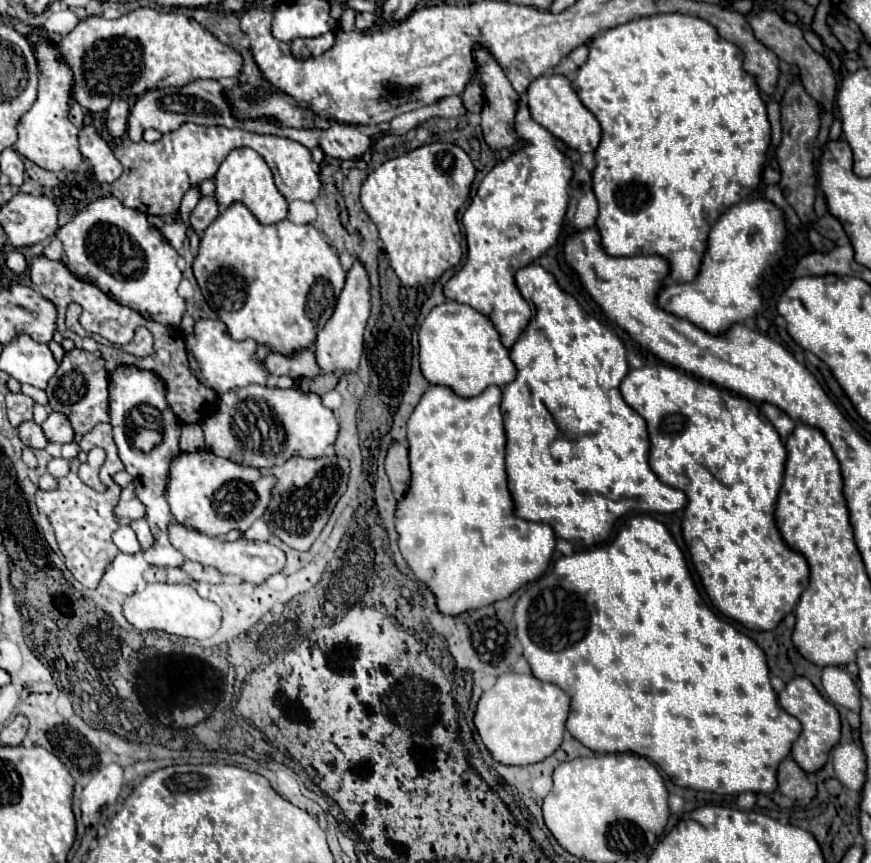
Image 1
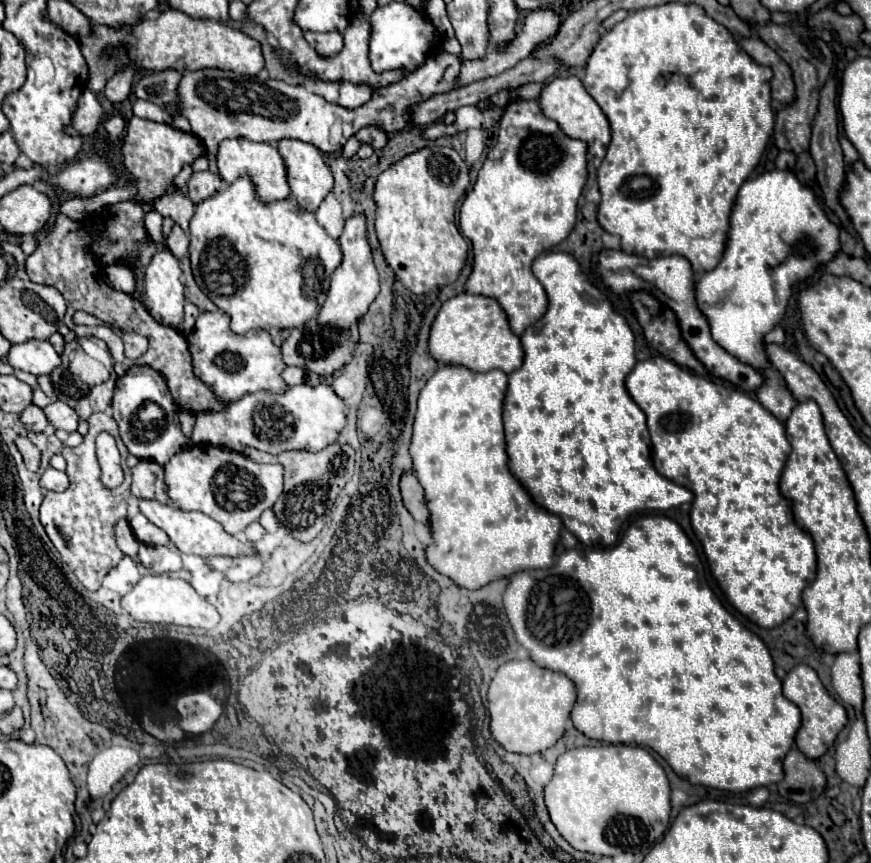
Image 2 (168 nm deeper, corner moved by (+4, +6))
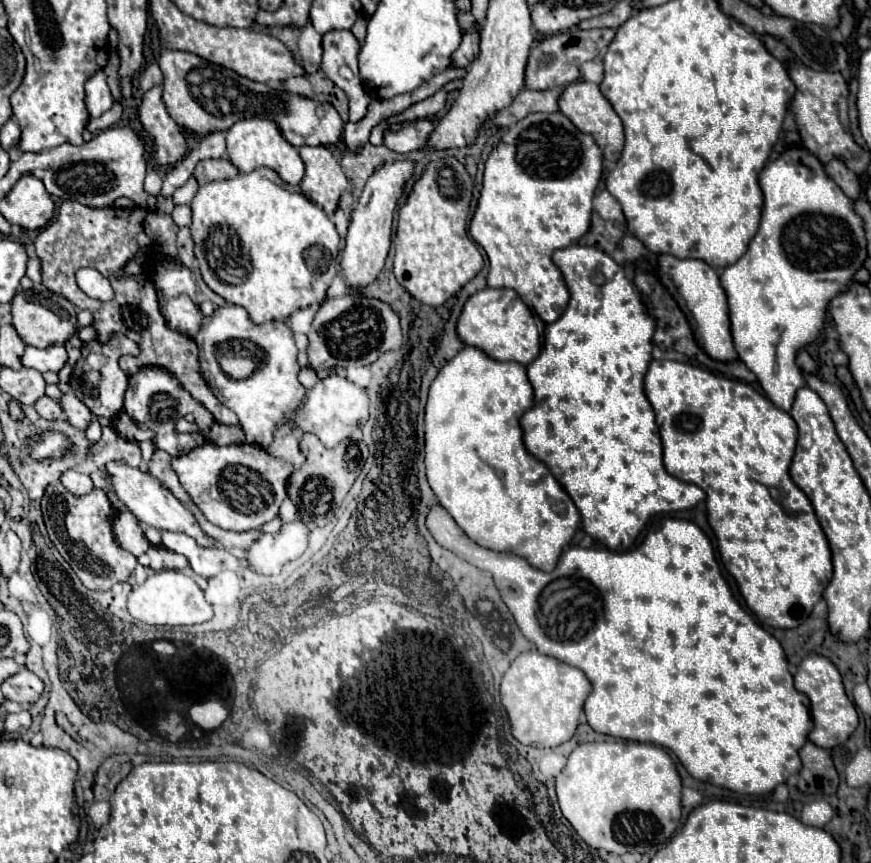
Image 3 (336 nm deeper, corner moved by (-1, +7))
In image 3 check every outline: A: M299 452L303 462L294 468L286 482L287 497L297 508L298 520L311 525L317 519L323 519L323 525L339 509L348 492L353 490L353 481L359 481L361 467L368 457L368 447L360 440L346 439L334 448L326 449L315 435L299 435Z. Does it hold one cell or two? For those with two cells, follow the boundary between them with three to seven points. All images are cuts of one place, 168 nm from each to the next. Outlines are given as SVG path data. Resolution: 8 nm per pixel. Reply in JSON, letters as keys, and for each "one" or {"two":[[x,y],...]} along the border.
{"A":"one"}

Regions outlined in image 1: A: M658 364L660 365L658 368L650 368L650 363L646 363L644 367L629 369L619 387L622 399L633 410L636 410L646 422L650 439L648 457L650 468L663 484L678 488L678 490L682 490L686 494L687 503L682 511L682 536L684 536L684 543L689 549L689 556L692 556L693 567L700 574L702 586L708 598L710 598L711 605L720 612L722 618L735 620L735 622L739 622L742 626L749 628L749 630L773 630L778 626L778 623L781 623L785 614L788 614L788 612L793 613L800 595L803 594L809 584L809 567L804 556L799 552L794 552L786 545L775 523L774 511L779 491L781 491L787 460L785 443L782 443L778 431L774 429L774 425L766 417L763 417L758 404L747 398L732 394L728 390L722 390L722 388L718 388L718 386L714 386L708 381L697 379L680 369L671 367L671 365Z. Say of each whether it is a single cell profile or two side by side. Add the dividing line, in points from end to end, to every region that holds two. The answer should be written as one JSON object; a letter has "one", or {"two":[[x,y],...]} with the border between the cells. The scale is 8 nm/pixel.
{"A":"one"}

